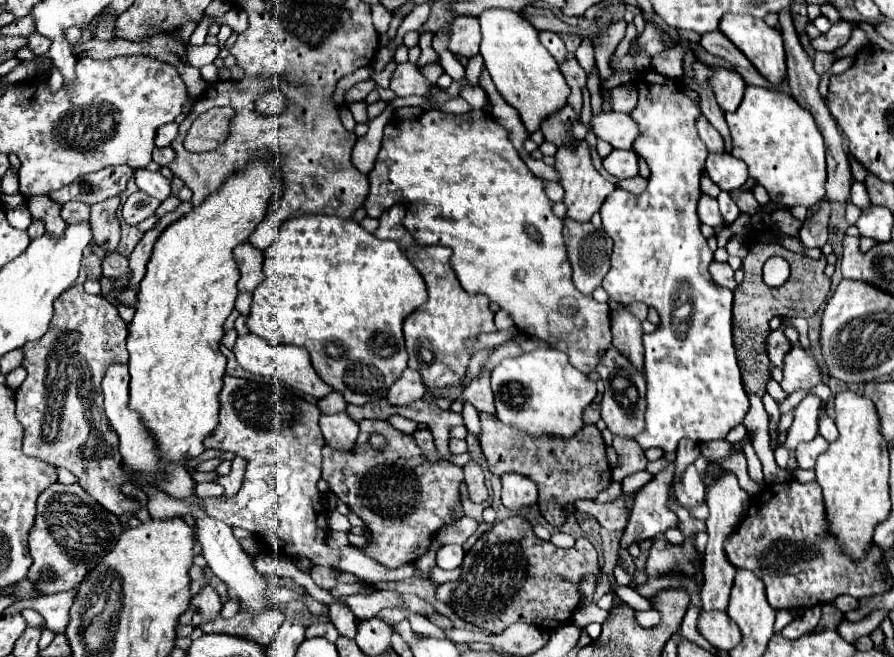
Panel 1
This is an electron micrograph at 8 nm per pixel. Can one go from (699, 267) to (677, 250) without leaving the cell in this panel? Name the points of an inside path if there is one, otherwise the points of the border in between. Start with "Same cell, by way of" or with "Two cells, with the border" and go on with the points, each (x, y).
Same cell, by way of (683, 266)

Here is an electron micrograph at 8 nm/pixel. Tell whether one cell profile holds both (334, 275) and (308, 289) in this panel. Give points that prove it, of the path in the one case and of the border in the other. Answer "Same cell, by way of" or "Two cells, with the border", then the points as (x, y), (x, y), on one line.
Same cell, by way of (332, 292), (325, 290)

